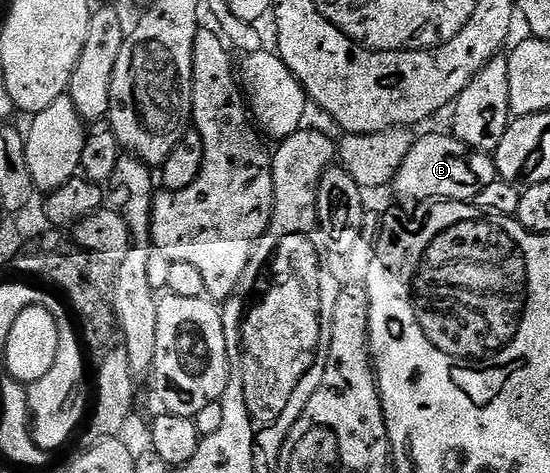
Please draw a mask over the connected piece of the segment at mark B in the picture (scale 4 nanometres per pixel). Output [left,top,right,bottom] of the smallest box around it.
[393,135,497,201]

